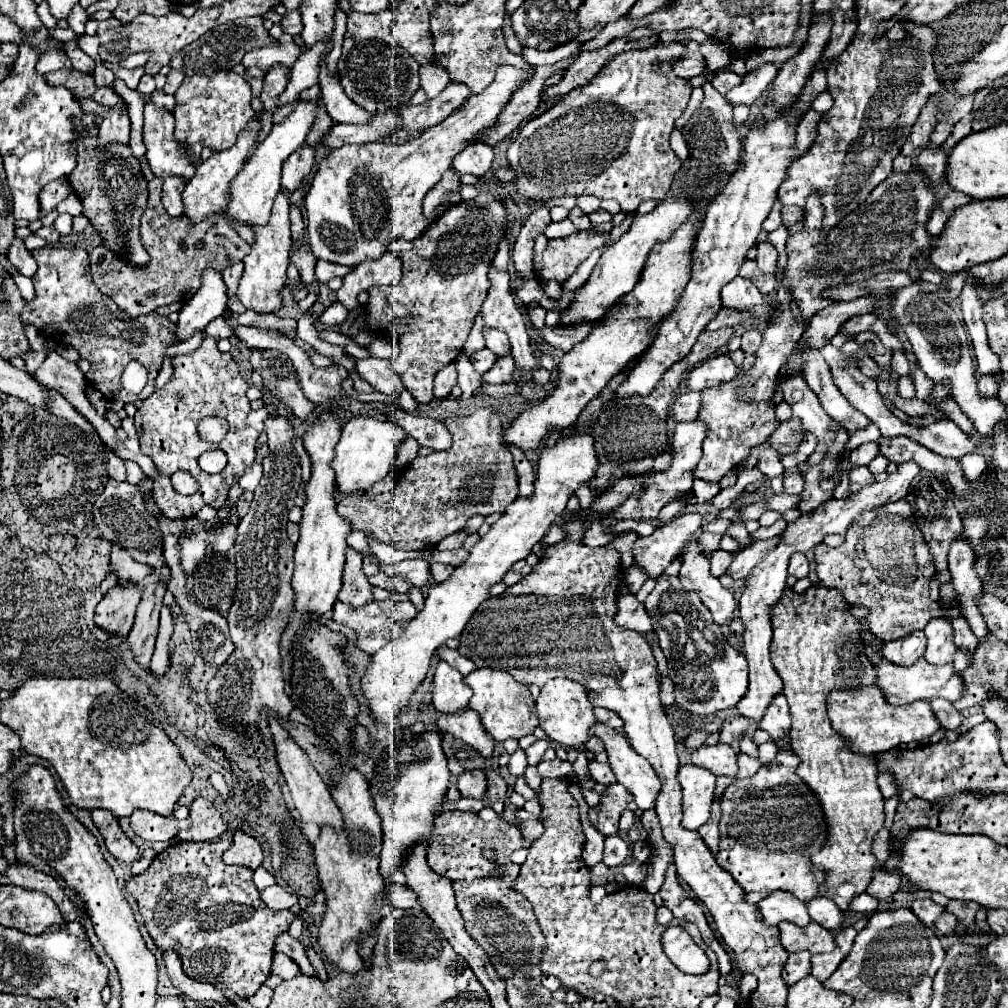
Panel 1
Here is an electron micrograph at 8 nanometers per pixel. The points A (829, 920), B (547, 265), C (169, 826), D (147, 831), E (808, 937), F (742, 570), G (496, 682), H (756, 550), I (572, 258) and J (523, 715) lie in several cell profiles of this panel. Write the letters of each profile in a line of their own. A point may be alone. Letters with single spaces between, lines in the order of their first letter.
A
B I
C D
E
F H
G J

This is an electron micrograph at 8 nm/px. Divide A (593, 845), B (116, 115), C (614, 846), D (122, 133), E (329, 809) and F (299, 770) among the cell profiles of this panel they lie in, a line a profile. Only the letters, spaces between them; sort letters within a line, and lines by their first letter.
A
B D
C
E F

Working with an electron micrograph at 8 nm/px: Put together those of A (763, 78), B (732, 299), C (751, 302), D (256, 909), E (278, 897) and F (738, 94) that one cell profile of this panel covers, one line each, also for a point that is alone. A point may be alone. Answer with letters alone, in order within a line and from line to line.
A F
B C
D
E

